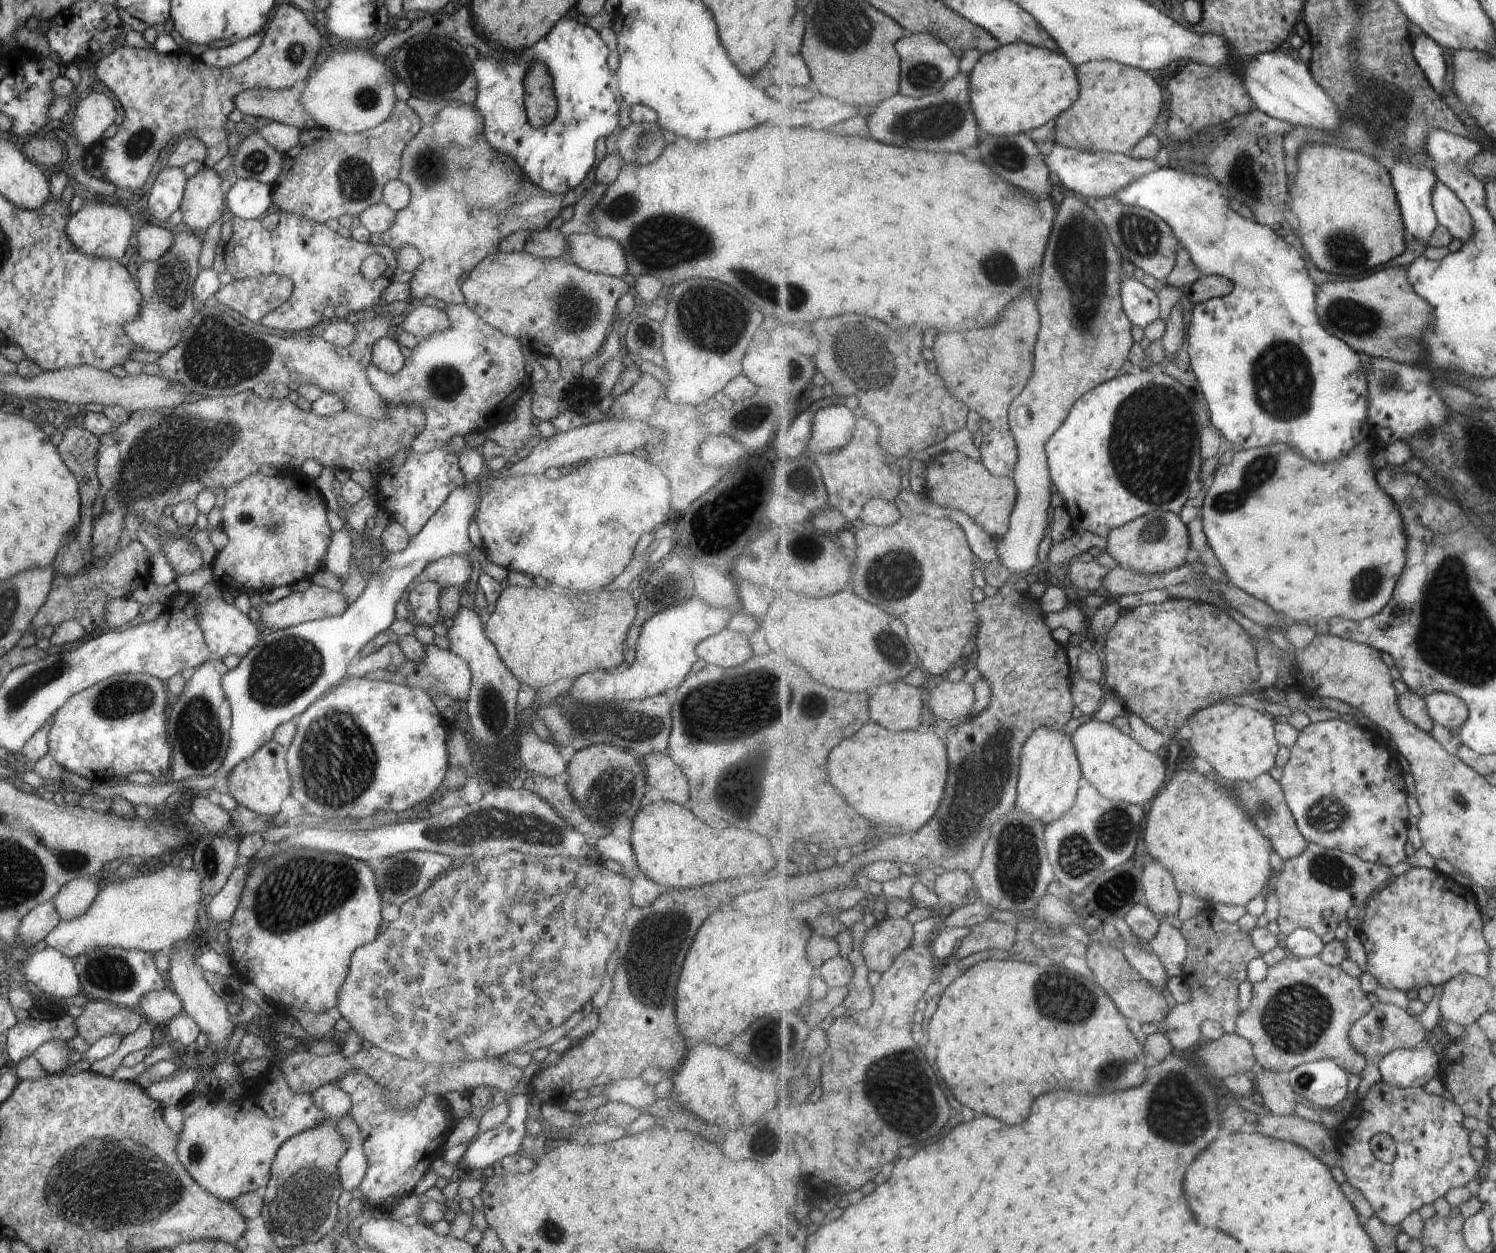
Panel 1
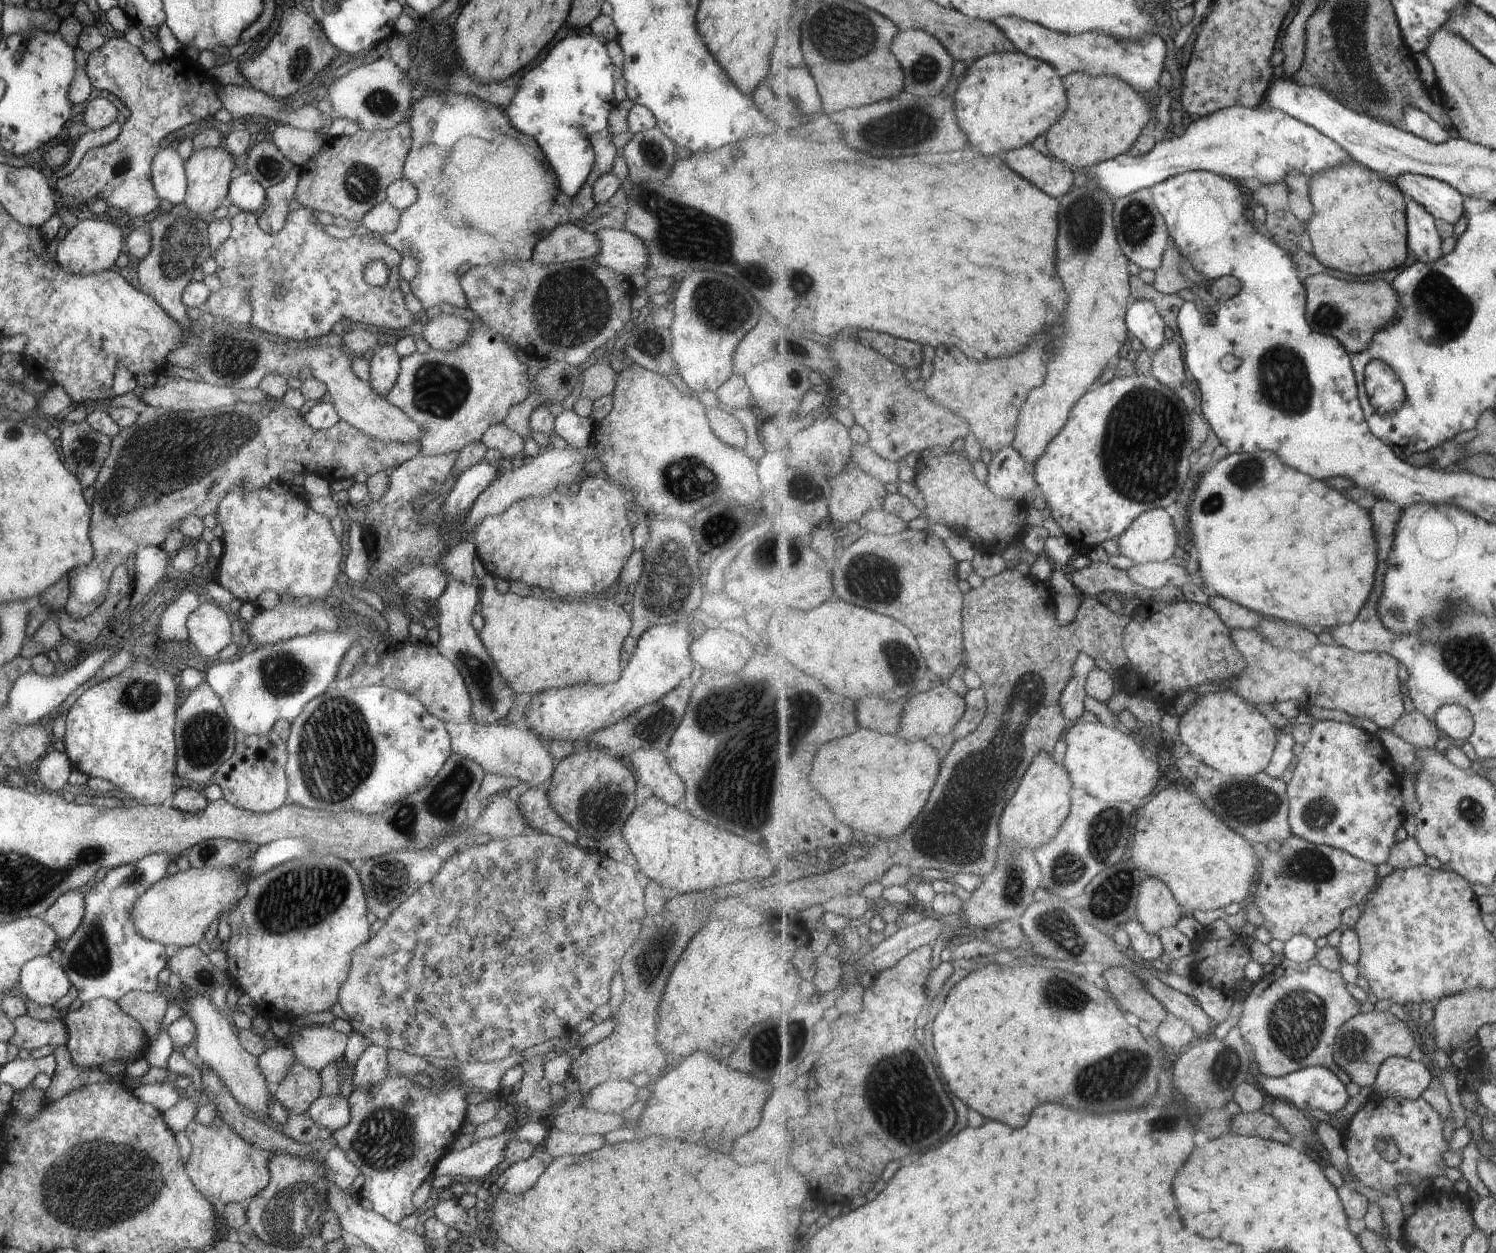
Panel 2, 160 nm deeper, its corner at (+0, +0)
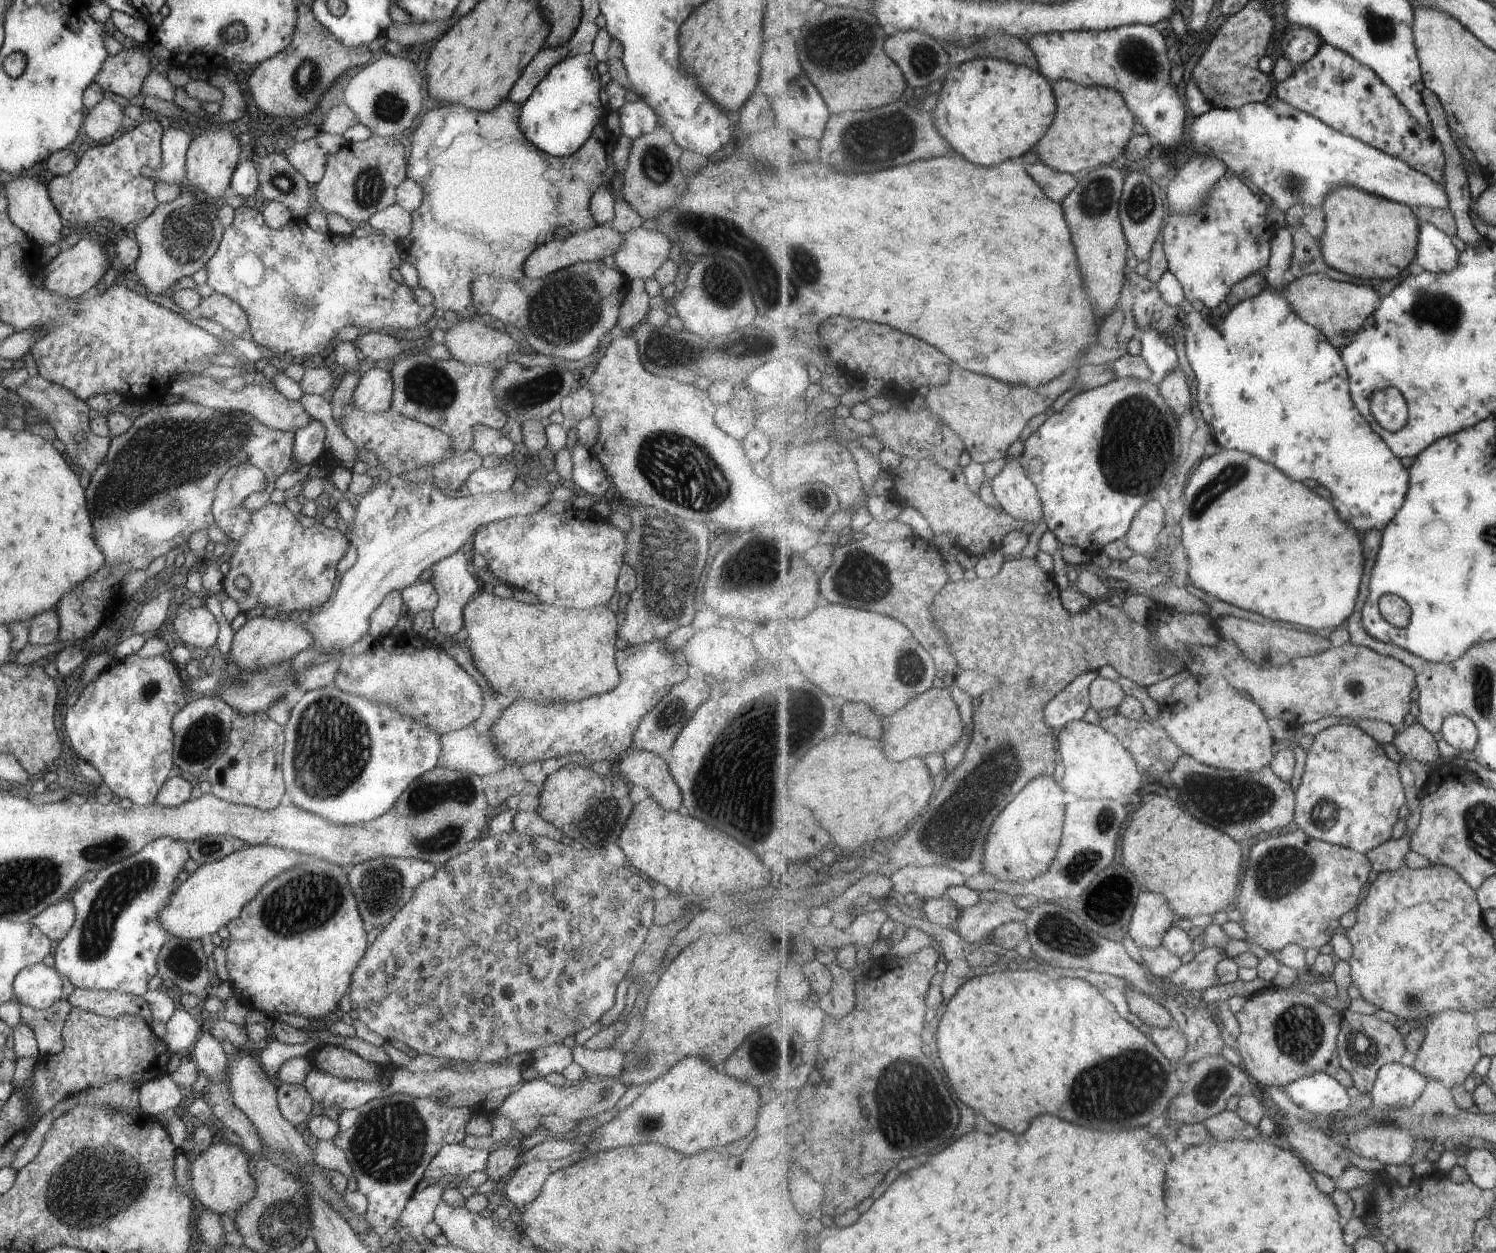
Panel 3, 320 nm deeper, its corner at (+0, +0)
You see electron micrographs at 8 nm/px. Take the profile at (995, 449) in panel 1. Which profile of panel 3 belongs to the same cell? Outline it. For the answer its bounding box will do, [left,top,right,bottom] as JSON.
[991,454,1045,524]

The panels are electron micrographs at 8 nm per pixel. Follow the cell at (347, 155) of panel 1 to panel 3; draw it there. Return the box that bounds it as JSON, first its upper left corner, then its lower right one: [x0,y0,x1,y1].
[315,135,407,222]

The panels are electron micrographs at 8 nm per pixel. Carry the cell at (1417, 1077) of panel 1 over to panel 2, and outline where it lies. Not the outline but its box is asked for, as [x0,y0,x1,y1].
[1373,1057,1432,1101]

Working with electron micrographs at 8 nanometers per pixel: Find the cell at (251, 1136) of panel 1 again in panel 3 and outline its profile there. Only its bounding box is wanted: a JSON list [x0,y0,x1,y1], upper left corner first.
[188,1139,255,1215]

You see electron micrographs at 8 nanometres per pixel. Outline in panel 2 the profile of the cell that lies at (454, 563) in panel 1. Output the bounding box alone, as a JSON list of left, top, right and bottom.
[393,564,448,602]

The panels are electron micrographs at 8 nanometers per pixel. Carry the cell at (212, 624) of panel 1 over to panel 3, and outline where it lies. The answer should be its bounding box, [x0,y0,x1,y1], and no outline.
[172,606,217,657]

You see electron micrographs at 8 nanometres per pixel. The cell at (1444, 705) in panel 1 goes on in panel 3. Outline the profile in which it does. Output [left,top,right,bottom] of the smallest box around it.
[1442,715,1480,752]

